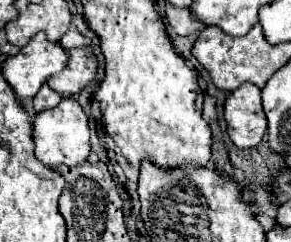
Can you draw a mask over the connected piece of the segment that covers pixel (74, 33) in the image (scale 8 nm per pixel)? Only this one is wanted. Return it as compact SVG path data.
M70 28L70 32L62 38L60 44L64 44L64 48L78 48L78 46L92 46L92 40L84 38L76 28Z

